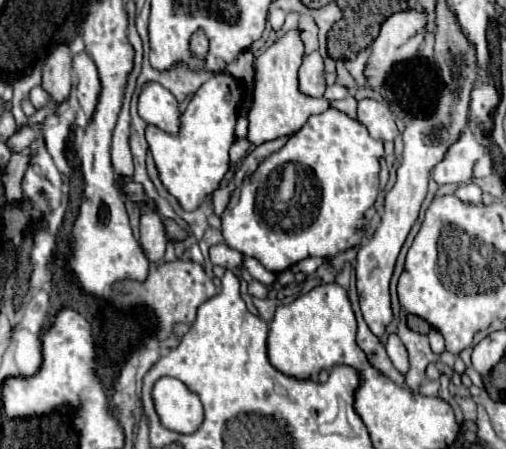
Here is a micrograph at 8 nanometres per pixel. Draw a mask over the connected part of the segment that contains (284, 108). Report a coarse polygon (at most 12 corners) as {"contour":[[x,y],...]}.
{"contour":[[300,30],[254,62],[248,140],[298,132],[330,106],[298,88]]}

